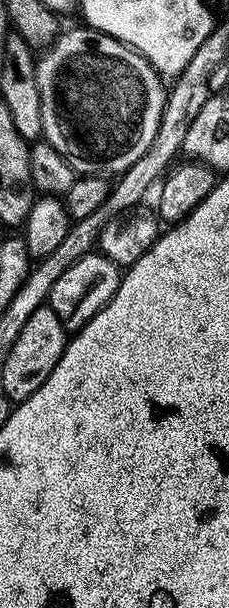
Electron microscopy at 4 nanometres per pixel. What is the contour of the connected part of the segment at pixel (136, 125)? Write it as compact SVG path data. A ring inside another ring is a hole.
M81 28L59 32L54 44L35 62L42 137L65 159L75 174L123 173L152 147L162 121L168 89L146 57L112 39L112 35L104 35L98 29Z

